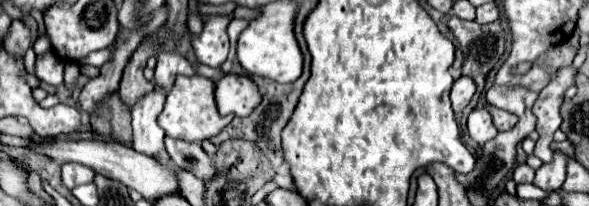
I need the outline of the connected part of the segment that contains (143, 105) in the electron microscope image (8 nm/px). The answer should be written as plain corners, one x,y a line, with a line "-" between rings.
154,89
144,95
132,109
132,129
134,129
134,149
138,153
150,155
160,163
170,165
170,157
164,149
164,129
158,125
156,117
162,111
166,93

